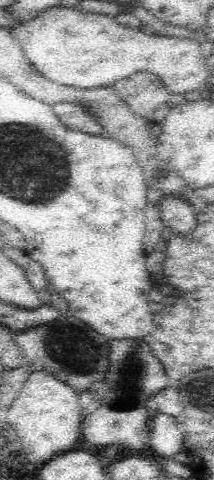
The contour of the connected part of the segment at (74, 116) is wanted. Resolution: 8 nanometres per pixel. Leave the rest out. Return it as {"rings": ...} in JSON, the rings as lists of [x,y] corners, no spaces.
{"rings":[[[58,103],[51,107],[54,115],[72,130],[80,130],[92,135],[104,135],[96,116],[78,103]]]}

